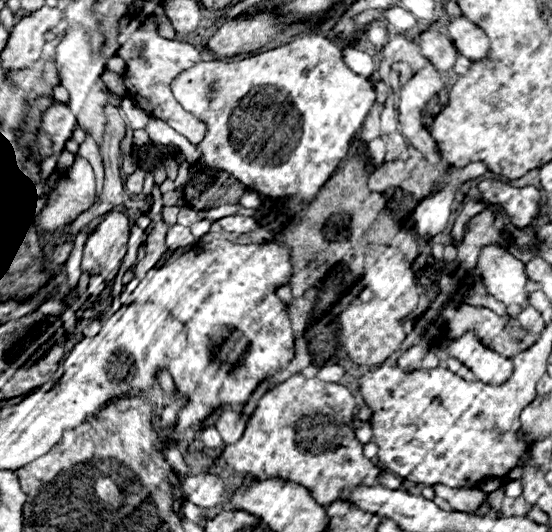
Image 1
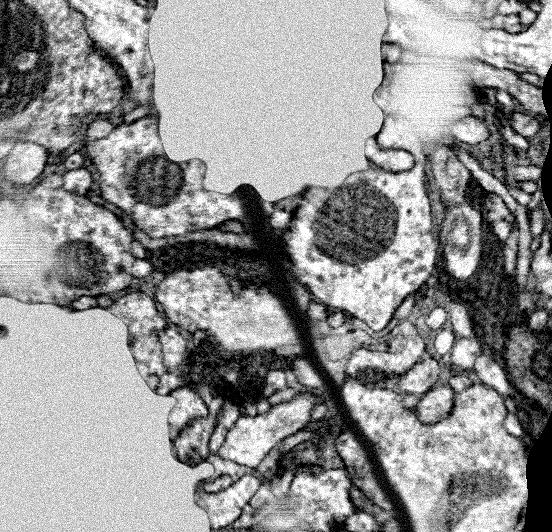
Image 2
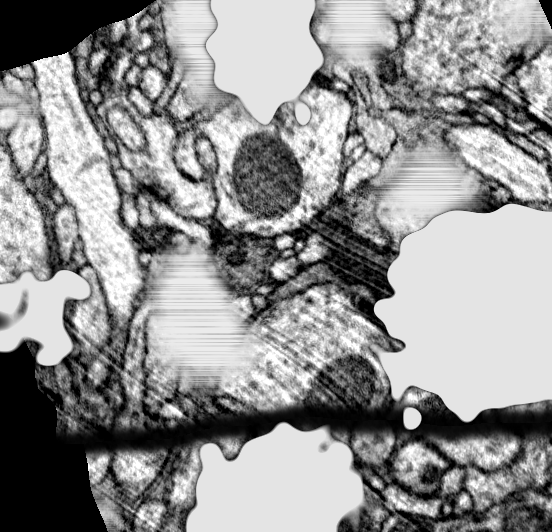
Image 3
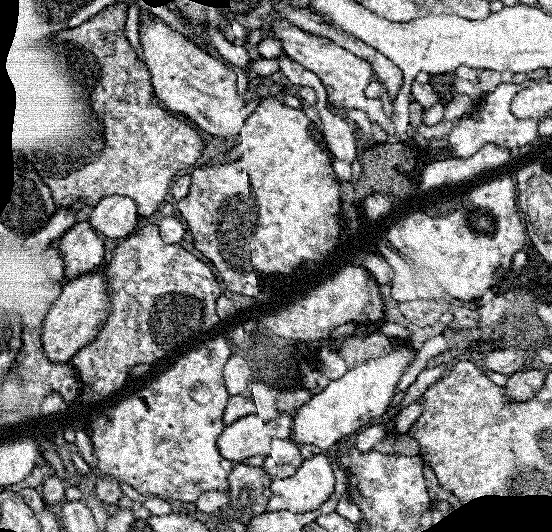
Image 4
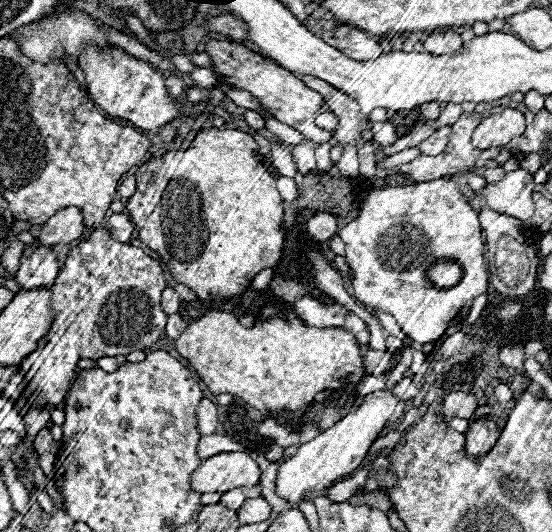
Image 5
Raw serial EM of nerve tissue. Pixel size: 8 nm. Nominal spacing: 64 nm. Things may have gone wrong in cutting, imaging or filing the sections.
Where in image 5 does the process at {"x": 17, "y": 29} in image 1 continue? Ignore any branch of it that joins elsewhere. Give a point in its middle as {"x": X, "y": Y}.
{"x": 536, "y": 28}

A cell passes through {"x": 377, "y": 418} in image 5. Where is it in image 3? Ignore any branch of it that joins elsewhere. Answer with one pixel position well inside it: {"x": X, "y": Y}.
{"x": 528, "y": 177}

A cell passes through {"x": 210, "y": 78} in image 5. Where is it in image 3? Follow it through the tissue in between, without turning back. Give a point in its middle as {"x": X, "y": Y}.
{"x": 170, "y": 408}

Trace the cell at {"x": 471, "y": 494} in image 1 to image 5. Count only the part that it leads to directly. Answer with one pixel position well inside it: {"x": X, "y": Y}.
{"x": 48, "y": 463}

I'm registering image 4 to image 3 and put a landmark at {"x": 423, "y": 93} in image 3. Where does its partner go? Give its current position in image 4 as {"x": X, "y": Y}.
{"x": 438, "y": 368}

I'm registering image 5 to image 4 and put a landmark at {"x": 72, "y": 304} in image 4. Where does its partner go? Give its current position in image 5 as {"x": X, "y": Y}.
{"x": 26, "y": 305}

